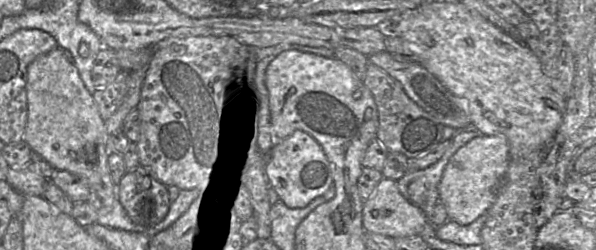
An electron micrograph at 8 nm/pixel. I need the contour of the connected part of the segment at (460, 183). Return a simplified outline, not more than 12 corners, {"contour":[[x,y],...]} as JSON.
{"contour":[[480,134],[437,185],[449,220],[468,225],[496,199],[508,139]]}

